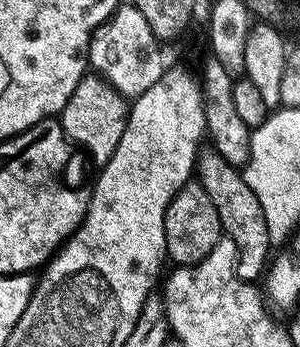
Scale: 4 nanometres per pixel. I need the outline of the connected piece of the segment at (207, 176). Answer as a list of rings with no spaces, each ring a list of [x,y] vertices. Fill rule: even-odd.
[[[210,145],[200,150],[199,158],[195,161],[195,175],[198,184],[203,187],[217,209],[222,234],[236,245],[237,277],[248,281],[258,280],[258,275],[260,274],[260,278],[268,266],[273,244],[269,241],[269,229],[265,225],[265,213],[261,213],[261,201],[257,201],[257,193],[249,189],[242,174],[233,165],[229,165],[229,161],[225,161],[225,157],[221,157],[221,153],[217,153]]]

